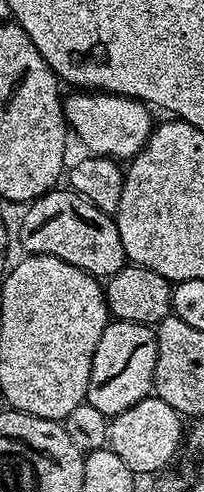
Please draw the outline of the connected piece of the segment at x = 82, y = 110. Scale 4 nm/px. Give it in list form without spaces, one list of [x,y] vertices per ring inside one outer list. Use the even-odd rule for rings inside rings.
[[[73,91],[73,93],[64,98],[63,104],[65,106],[65,120],[67,122],[68,128],[70,130],[73,129],[77,132],[77,137],[82,141],[83,144],[86,145],[88,152],[90,154],[99,156],[99,157],[111,157],[116,159],[118,162],[125,163],[128,162],[135,154],[140,151],[140,149],[147,143],[147,139],[149,138],[149,134],[153,132],[153,127],[155,124],[155,118],[152,117],[150,106],[146,105],[143,101],[137,101],[133,97],[121,97],[118,93],[102,93],[100,91]]]

